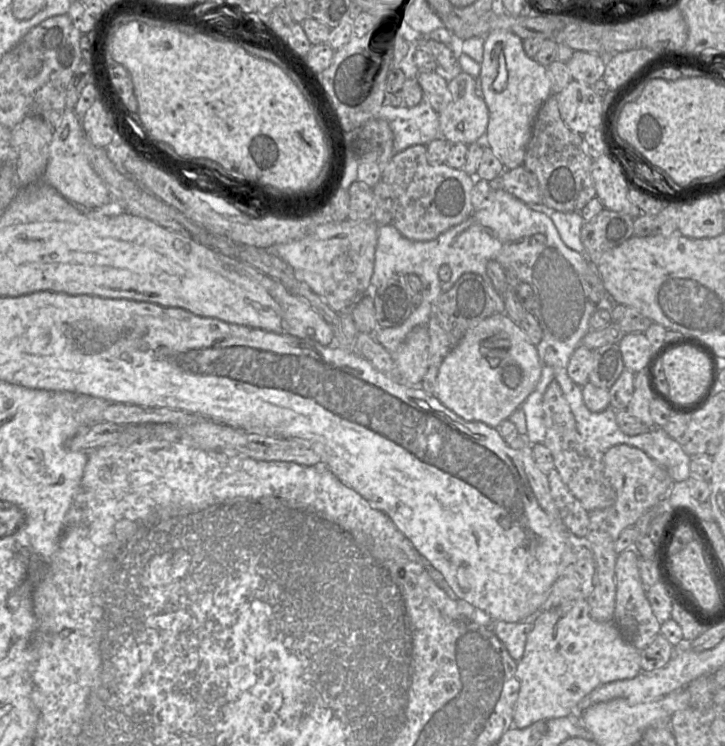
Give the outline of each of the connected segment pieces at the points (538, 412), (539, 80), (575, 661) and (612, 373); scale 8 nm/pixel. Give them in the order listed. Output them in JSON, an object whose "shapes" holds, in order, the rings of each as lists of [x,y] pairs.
{"shapes":[[[[496,190],[490,204],[485,209],[474,210],[462,223],[450,228],[431,241],[413,241],[405,238],[392,225],[379,225],[371,287],[379,286],[395,274],[414,274],[423,281],[424,289],[422,291],[421,303],[401,325],[390,328],[379,328],[372,336],[388,352],[394,355],[412,330],[427,325],[432,306],[442,292],[442,281],[439,277],[441,266],[448,266],[451,269],[454,279],[458,279],[462,274],[467,272],[486,276],[487,263],[489,261],[496,261],[518,280],[527,284],[535,292],[536,300],[539,302],[540,326],[543,336],[541,341],[536,345],[536,348],[542,363],[542,374],[535,390],[527,397],[520,408],[526,418],[527,432],[525,437],[528,443],[530,445],[543,444],[545,440],[546,425],[543,399],[551,383],[556,381],[575,417],[577,430],[587,443],[591,443],[601,451],[606,451],[617,445],[635,447],[645,452],[654,461],[664,467],[674,482],[685,481],[691,476],[691,456],[683,450],[677,440],[670,437],[661,428],[649,428],[646,433],[637,436],[626,435],[616,422],[615,410],[607,408],[603,412],[592,412],[586,407],[583,401],[582,388],[575,384],[567,373],[567,366],[573,352],[581,344],[585,335],[591,330],[591,316],[600,309],[610,310],[616,303],[604,288],[596,267],[589,261],[588,254],[576,252],[568,248],[562,241],[557,228],[551,220],[551,218],[555,219],[555,215],[557,214],[561,214],[561,211],[555,211],[548,215],[534,211],[512,194],[504,190]]],[[[492,31],[485,36],[481,72],[475,80],[489,111],[486,132],[477,143],[489,148],[505,169],[522,166],[536,115],[553,94],[546,67],[525,53],[523,39],[518,35]]],[[[586,599],[542,612],[528,634],[523,656],[517,661],[519,693],[512,728],[571,716],[579,702],[598,687],[640,674],[640,661],[640,650],[624,640],[612,621],[599,622],[591,617]]],[[[606,345],[592,351],[589,383],[610,389],[626,370],[618,345]]]]}

